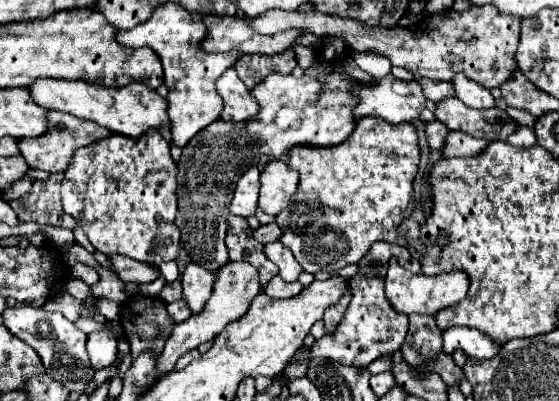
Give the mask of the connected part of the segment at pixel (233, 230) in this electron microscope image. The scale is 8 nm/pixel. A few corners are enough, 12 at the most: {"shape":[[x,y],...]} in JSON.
{"shape":[[229,216],[225,242],[231,262],[259,270],[261,286],[277,274],[243,216]]}

